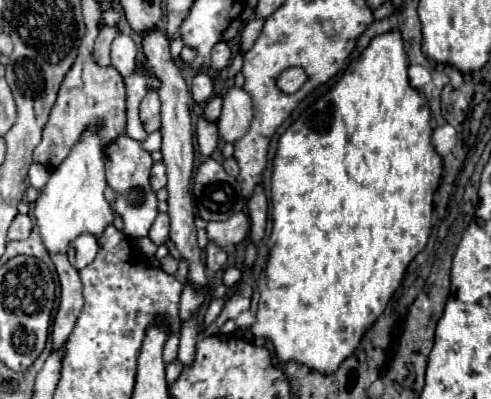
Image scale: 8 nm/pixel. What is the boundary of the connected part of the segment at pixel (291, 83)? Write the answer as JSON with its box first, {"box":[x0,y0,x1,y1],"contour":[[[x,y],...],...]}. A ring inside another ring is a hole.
{"box":[277,68,307,94],"contour":[[[287,68],[287,70],[283,70],[281,76],[277,78],[277,88],[279,88],[281,92],[293,94],[293,92],[297,92],[297,90],[303,86],[305,78],[307,78],[307,76],[305,76],[305,72],[303,72],[301,68]]]}

